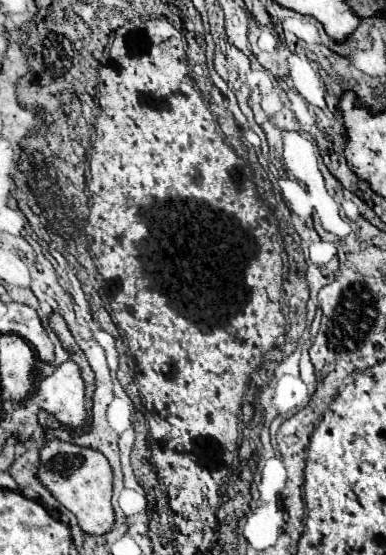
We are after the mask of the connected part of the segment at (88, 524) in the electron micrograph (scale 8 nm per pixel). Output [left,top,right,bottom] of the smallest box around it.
[37,438,113,534]

